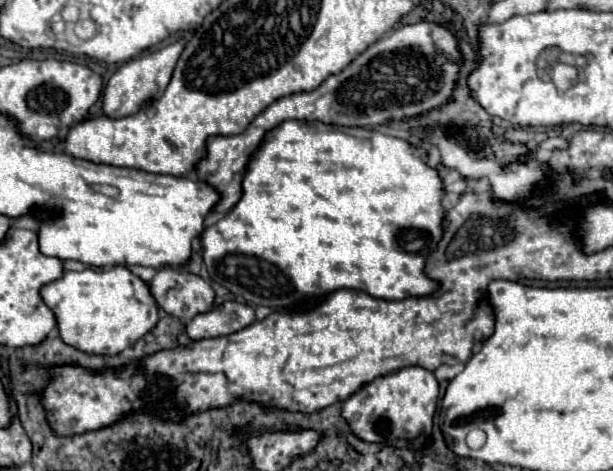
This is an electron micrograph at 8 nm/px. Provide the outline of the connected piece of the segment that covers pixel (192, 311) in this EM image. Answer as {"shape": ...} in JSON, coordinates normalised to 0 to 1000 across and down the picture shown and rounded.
{"shape":[[[287,567],[258,571],[251,592],[241,601],[241,609],[245,609],[245,622],[251,626],[254,648],[261,656],[268,656],[271,665],[277,665],[290,677],[300,677],[300,682],[310,682],[320,665],[343,660],[346,648],[349,648],[346,609],[330,588],[323,588],[316,580],[307,580],[307,575],[297,575],[297,571],[287,571]]]}

